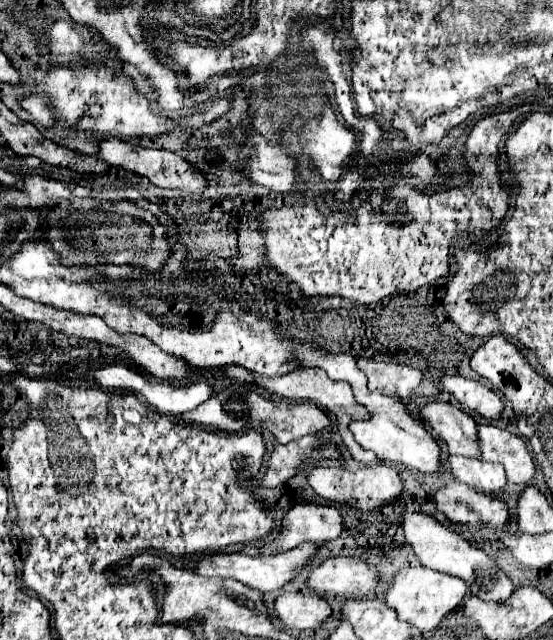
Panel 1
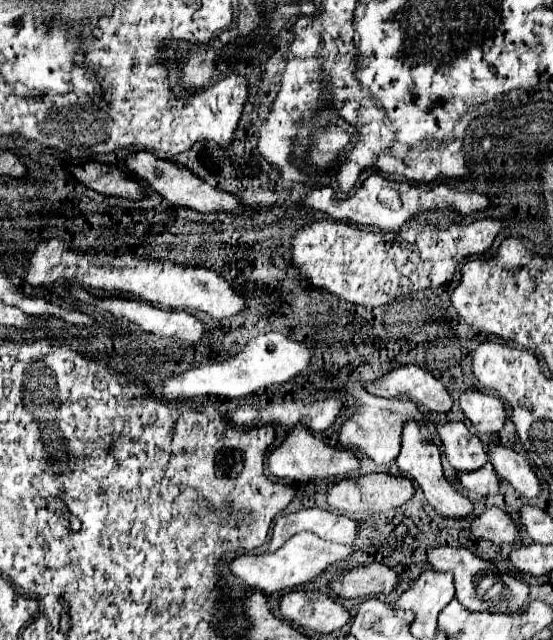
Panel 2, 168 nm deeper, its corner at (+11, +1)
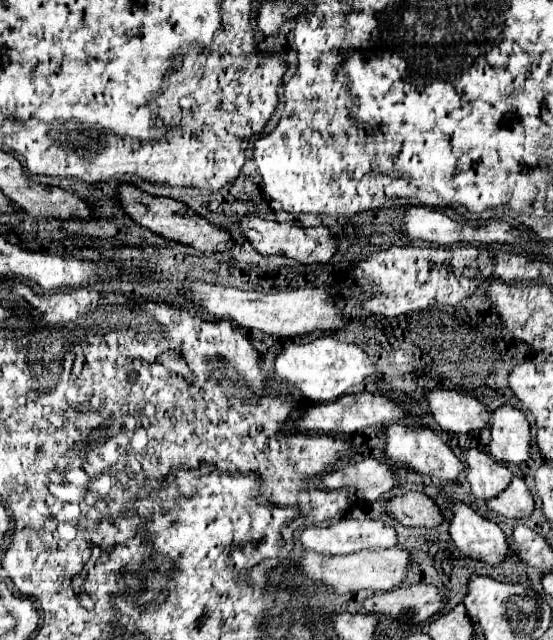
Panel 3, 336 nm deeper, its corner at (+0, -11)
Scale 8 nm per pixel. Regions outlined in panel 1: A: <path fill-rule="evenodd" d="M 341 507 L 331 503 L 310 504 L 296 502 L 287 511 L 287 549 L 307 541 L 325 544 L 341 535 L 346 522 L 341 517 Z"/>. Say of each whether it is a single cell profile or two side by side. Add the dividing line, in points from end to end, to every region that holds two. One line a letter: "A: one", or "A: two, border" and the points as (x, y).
A: one

